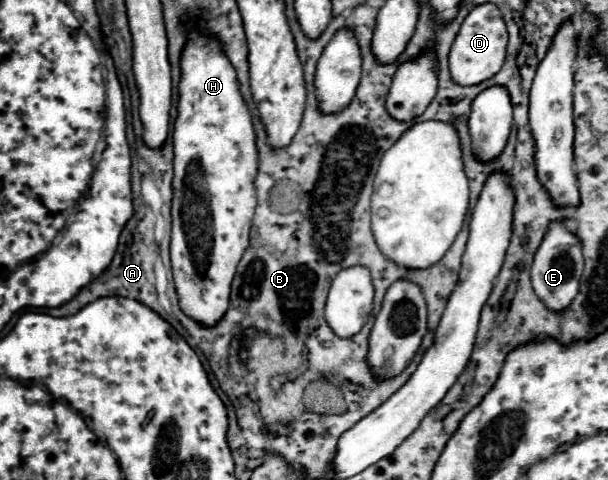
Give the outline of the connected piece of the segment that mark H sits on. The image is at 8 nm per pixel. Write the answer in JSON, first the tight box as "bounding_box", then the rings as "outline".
{"bounding_box":[171,23,257,327],"outline":[[[203,23],[189,31],[189,41],[181,55],[181,99],[173,131],[175,195],[171,209],[171,265],[183,313],[211,327],[229,307],[235,267],[249,245],[249,227],[257,205],[253,185],[257,175],[257,147],[251,115],[239,93],[235,69],[219,43],[207,37],[201,27]]]}

